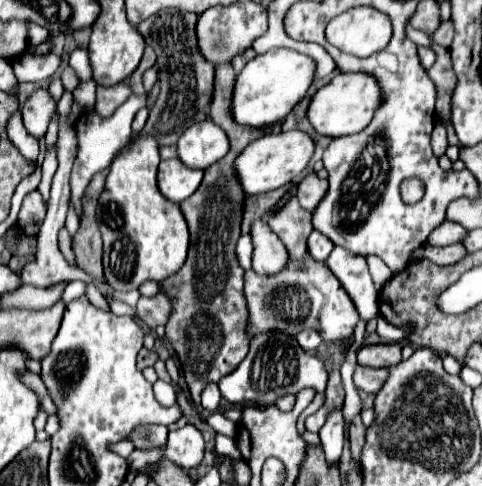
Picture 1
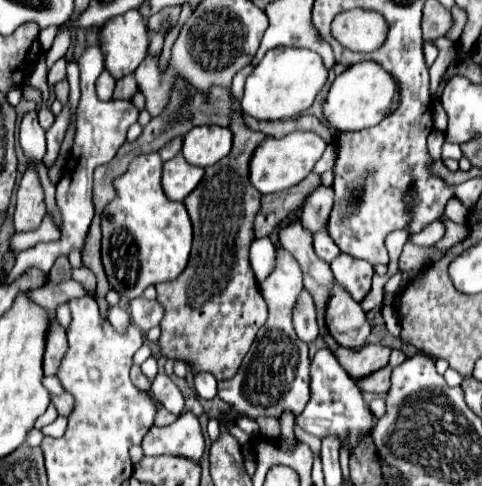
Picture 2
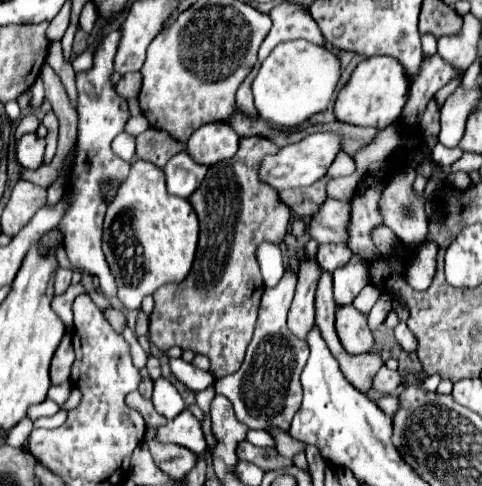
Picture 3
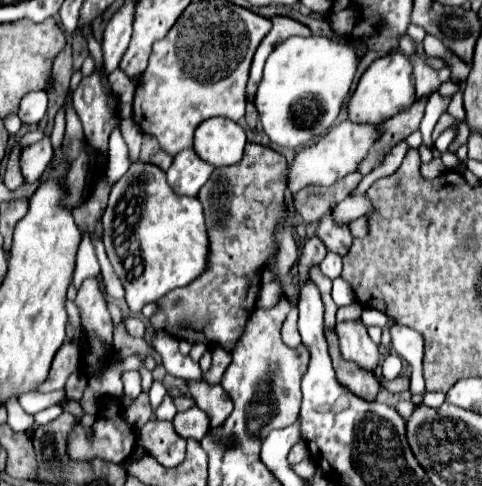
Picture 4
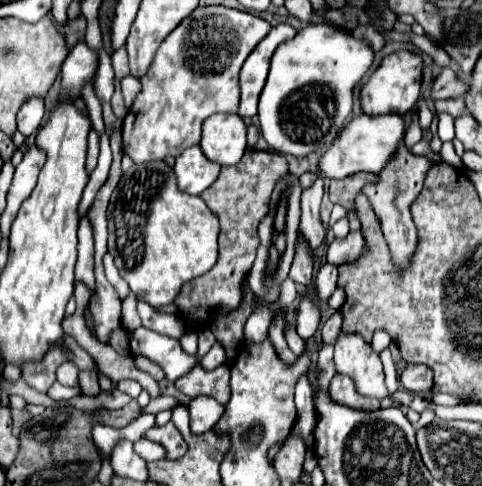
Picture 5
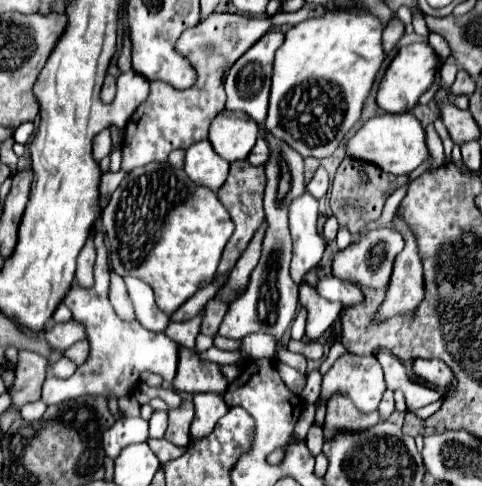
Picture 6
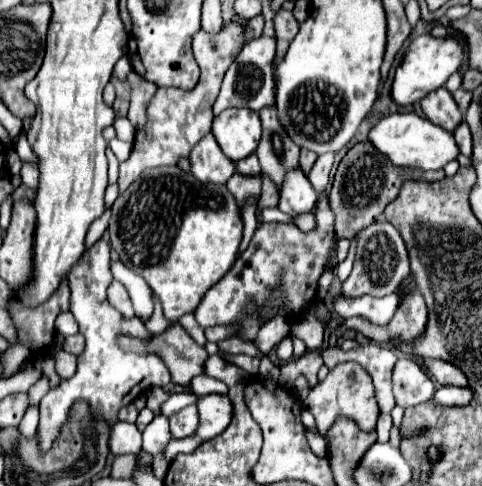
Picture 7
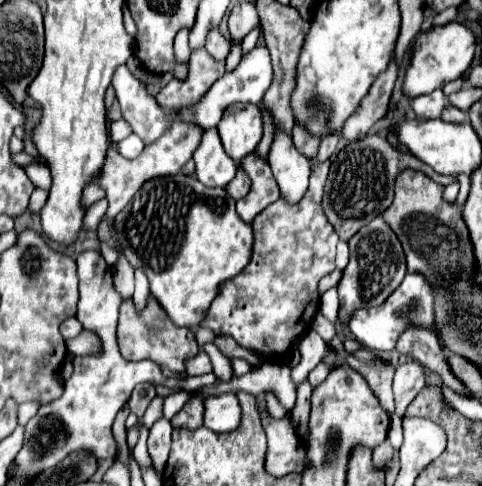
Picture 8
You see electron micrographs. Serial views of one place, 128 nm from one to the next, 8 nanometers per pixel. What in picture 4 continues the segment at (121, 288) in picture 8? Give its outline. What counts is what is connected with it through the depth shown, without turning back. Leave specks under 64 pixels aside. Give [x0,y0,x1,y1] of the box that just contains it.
[126,318,146,338]

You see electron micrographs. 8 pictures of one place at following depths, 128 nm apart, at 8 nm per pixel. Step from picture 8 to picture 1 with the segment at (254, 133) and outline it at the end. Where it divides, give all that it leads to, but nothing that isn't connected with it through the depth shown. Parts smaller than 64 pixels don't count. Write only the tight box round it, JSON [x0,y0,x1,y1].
[178,120,228,170]

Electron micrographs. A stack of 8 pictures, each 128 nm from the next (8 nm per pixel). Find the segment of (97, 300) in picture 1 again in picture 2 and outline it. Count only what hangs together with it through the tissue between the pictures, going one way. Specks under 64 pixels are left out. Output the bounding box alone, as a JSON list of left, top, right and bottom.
[72,266,130,332]

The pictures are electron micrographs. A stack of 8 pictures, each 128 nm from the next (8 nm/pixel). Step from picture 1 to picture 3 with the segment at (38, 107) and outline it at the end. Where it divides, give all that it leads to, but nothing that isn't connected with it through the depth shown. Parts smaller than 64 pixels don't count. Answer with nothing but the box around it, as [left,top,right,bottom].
[16,134,46,168]

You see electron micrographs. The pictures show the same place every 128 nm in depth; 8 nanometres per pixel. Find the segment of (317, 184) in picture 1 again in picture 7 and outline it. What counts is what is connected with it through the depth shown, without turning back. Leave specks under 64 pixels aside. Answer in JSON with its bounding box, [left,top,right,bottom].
[342,220,410,298]

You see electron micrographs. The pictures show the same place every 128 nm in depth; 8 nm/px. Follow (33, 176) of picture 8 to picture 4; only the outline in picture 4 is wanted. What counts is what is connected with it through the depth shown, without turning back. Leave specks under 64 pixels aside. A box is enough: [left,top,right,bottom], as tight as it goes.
[18,92,48,124]

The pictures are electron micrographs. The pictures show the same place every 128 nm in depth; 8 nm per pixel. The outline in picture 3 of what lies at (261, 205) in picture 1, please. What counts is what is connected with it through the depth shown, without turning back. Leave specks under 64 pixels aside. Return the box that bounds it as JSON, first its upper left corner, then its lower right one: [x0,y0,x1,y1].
[280,176,330,216]

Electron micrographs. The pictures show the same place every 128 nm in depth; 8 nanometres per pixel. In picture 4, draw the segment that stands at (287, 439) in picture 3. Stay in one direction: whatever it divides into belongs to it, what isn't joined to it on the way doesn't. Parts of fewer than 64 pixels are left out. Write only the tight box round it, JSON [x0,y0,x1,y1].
[288,442,310,464]

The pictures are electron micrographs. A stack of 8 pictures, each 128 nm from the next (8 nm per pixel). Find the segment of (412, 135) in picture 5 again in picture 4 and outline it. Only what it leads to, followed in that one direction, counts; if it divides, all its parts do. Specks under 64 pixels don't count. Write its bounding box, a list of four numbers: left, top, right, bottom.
[350,142,409,196]

